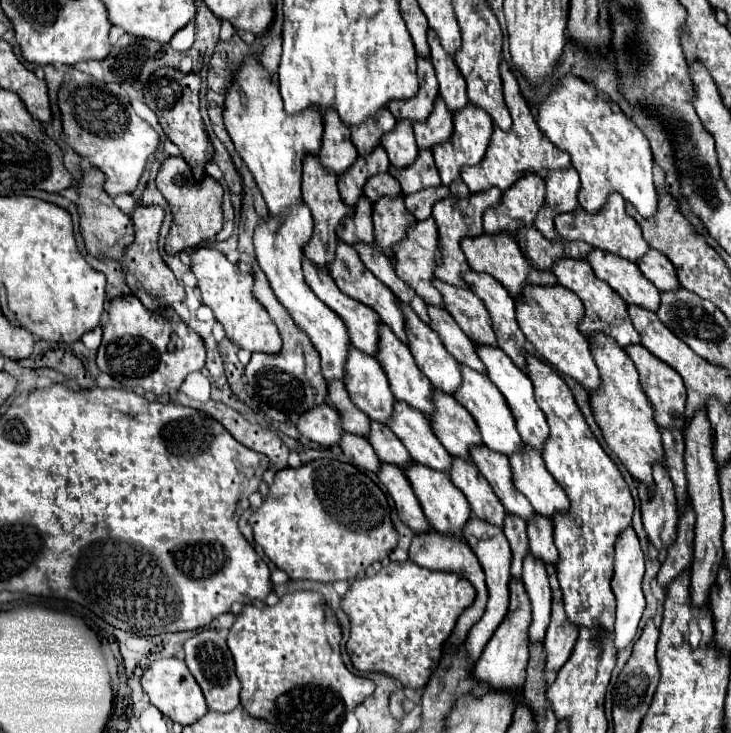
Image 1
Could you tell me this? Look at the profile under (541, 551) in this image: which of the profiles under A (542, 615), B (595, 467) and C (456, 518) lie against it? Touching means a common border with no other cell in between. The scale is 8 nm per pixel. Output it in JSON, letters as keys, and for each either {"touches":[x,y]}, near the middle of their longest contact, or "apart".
{"A":{"touches":[537,556]},"B":{"touches":[553,541]},"C":"apart"}

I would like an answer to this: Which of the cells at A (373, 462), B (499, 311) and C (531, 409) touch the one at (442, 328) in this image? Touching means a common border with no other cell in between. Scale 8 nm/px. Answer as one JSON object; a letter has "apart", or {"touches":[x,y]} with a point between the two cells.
{"A":"apart","B":"apart","C":{"touches":[479,359]}}

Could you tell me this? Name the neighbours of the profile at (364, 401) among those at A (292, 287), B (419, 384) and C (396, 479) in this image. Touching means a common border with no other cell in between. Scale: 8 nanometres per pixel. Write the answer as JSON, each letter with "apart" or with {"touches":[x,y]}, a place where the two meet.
{"A":{"touches":[346,361]},"B":{"touches":[385,376]},"C":"apart"}

